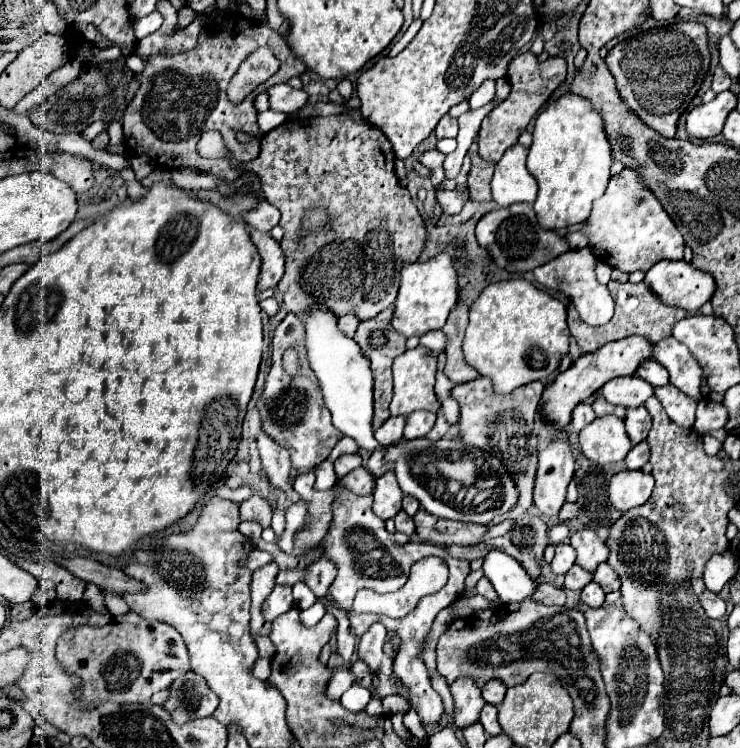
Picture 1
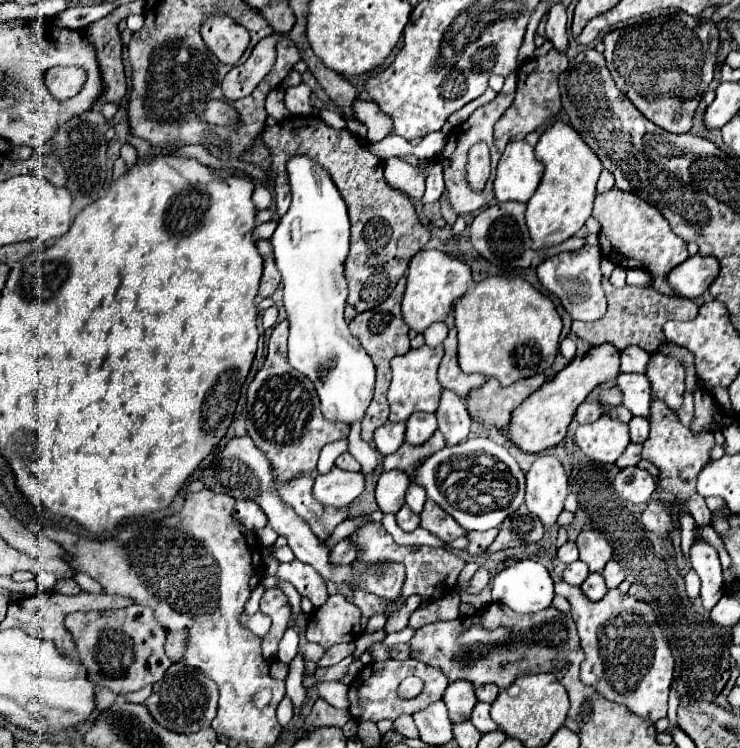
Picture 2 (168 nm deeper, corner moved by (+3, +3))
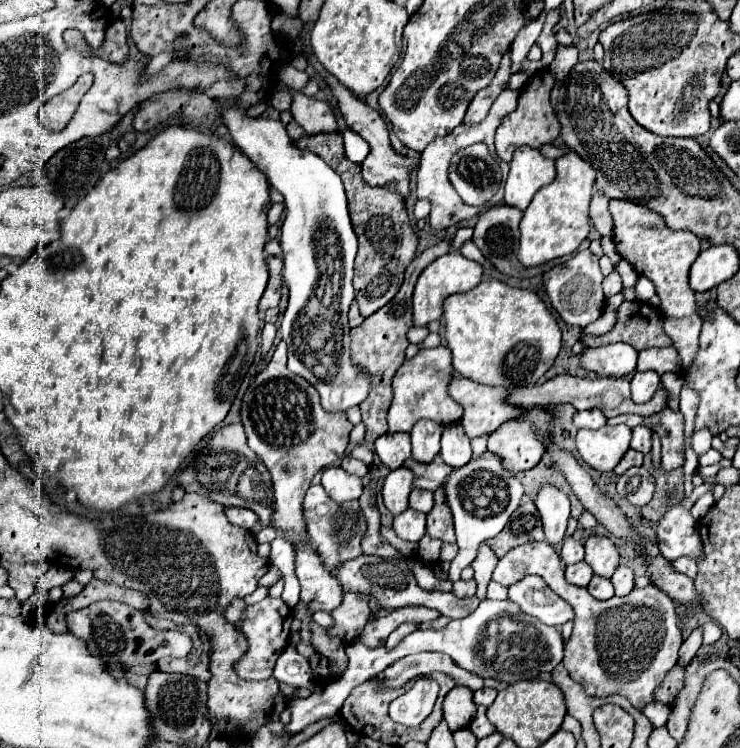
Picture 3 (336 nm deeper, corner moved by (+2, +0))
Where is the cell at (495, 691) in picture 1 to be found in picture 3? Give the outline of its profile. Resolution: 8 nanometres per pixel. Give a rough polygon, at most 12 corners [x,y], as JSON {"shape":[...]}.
{"shape":[[496,689],[474,691],[474,703],[488,707],[498,695]]}

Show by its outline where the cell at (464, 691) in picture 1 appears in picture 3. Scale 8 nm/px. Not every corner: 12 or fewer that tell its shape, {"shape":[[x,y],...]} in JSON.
{"shape":[[456,685],[442,703],[450,731],[470,725],[472,689]]}

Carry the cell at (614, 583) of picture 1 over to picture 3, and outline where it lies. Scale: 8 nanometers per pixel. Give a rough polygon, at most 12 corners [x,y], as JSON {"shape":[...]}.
{"shape":[[618,567],[612,581],[616,595],[624,597],[634,589],[634,571]]}

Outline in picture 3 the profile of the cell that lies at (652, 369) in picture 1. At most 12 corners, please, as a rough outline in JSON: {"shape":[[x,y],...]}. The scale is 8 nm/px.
{"shape":[[626,343],[588,347],[580,367],[606,377],[636,369],[638,351]]}

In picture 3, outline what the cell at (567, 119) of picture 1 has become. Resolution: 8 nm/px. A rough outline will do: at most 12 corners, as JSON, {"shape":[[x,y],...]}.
{"shape":[[574,151],[520,221],[518,261],[574,253],[590,231],[594,169]]}

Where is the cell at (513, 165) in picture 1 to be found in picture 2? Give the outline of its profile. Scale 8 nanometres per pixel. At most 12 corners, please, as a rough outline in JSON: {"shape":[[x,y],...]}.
{"shape":[[525,140],[509,142],[493,182],[499,202],[527,202],[543,164]]}

